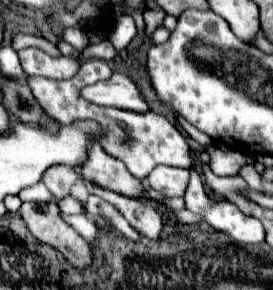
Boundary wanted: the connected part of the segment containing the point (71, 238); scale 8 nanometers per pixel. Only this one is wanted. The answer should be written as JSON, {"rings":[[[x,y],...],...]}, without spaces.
{"rings":[[[27,202],[19,212],[29,232],[33,232],[41,244],[59,250],[75,268],[85,270],[93,264],[89,244],[61,218],[57,202]]]}

